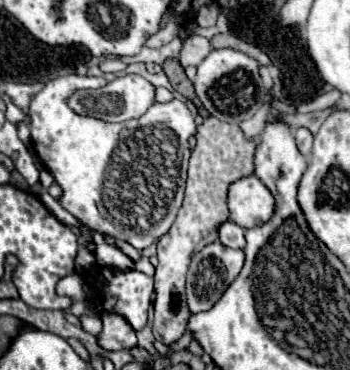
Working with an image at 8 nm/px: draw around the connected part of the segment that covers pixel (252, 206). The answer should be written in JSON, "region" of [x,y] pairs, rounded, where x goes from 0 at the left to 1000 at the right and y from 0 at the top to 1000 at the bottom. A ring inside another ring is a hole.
{"region":[[[714,473],[657,500],[651,565],[657,597],[697,619],[720,619],[777,586],[783,532],[731,473]]]}

